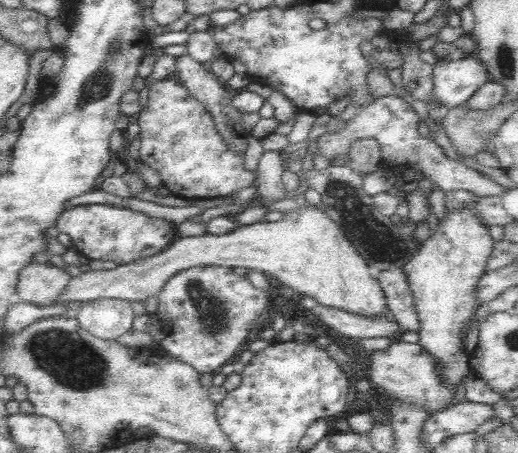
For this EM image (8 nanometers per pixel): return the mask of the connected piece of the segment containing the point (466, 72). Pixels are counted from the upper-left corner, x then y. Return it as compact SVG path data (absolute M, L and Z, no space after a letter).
M476 56L439 61L433 68L433 93L440 105L457 107L489 80L486 67Z

